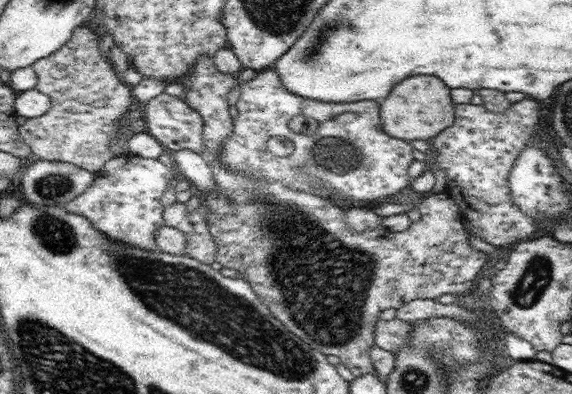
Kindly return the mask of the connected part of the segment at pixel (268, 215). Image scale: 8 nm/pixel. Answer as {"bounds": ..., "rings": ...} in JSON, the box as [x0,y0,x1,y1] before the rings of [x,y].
{"bounds":[183,55,488,378],"rings":[[[200,55],[197,63],[192,66],[190,72],[187,73],[183,79],[186,85],[183,97],[194,110],[197,110],[197,113],[201,114],[204,123],[204,155],[209,161],[214,180],[216,181],[216,188],[208,196],[204,197],[210,209],[208,228],[217,246],[216,261],[217,263],[221,263],[222,267],[236,269],[239,273],[245,273],[244,277],[246,277],[247,281],[250,283],[253,291],[259,296],[259,299],[269,307],[269,311],[275,315],[275,319],[279,319],[289,331],[293,331],[297,337],[301,337],[307,345],[311,345],[313,349],[324,353],[326,356],[335,355],[335,357],[339,357],[340,363],[349,368],[355,378],[361,377],[361,375],[377,375],[377,370],[375,370],[375,366],[371,363],[370,349],[374,346],[374,327],[376,321],[380,318],[383,311],[389,308],[398,310],[405,302],[409,303],[419,298],[436,299],[437,297],[441,297],[441,295],[445,295],[445,293],[458,294],[463,297],[476,290],[473,283],[475,277],[481,273],[483,265],[488,261],[487,253],[479,252],[469,244],[469,235],[464,227],[464,221],[458,213],[458,205],[454,202],[454,199],[451,199],[450,194],[446,191],[438,194],[434,193],[424,199],[423,202],[416,207],[419,213],[421,213],[421,218],[417,222],[411,222],[408,229],[404,231],[391,232],[382,226],[370,227],[367,231],[354,231],[345,221],[346,210],[337,206],[331,200],[320,198],[313,192],[299,191],[298,189],[287,187],[283,182],[274,182],[267,178],[250,178],[247,175],[243,175],[243,173],[225,171],[225,167],[223,167],[223,164],[220,162],[220,151],[222,151],[224,141],[234,130],[234,119],[231,118],[229,114],[227,95],[229,95],[231,89],[237,84],[237,77],[230,73],[221,73],[215,67],[214,58],[208,57],[208,55]]]}

